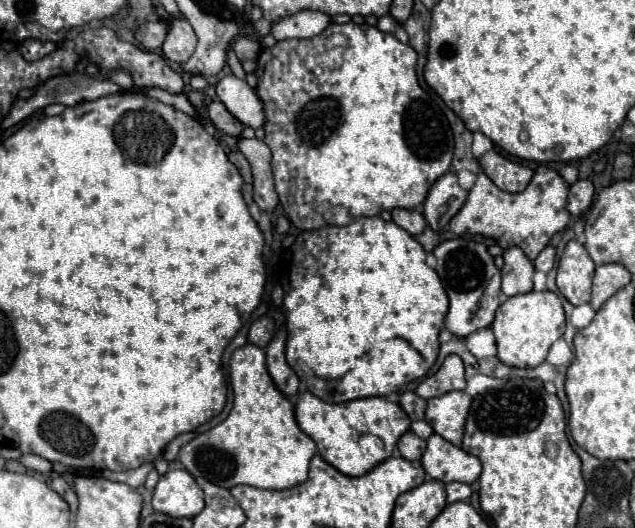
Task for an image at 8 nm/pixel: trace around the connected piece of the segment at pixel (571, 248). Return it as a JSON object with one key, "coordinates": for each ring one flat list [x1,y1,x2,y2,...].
{"coordinates":[[570,241,558,263,556,285,560,293,572,305,588,303,592,277,594,277,594,261,590,259,588,251,578,241]]}

